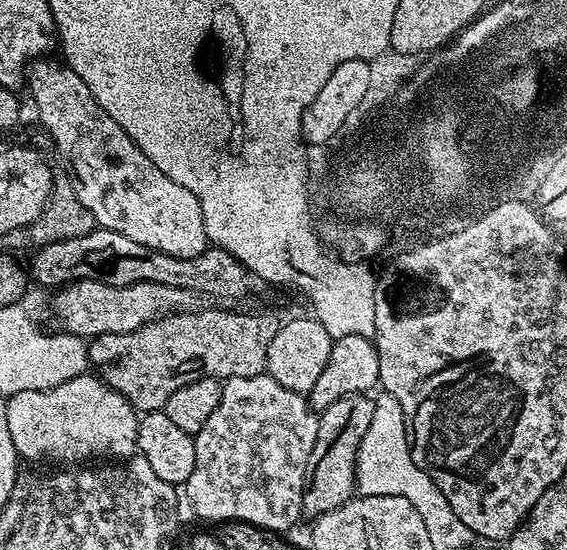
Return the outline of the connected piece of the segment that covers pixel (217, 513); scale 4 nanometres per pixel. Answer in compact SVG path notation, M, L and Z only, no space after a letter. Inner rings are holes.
M268 374L255 375L254 377L234 377L233 379L223 380L224 388L222 389L222 401L218 401L218 409L214 409L214 413L210 413L210 418L207 419L206 425L202 425L200 432L194 436L196 441L196 452L194 453L194 473L190 473L188 482L186 484L186 490L188 490L188 503L192 506L192 511L200 519L237 519L240 523L253 523L256 527L265 527L268 531L288 531L299 520L301 521L304 514L303 511L303 493L305 483L309 475L309 463L311 462L311 453L315 447L315 439L318 437L319 421L317 414L308 406L308 400L301 392L291 391L286 389L282 385L278 385L278 381L274 381L274 377L270 377Z

